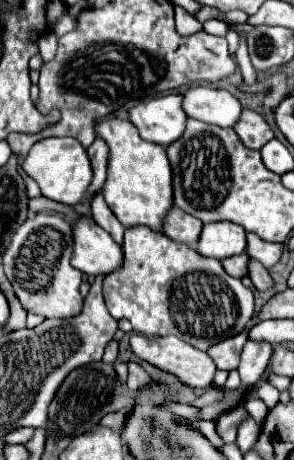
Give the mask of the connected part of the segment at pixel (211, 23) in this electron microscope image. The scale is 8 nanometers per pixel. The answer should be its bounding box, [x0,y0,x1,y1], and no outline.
[202,19,228,35]

